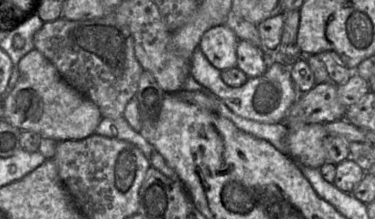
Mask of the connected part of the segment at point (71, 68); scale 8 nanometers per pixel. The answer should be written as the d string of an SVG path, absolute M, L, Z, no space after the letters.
M114 16L78 21L59 18L44 23L35 33L33 44L34 49L42 53L57 68L69 85L98 106L102 118L123 117L126 105L137 93L139 79L144 71L135 57L133 37L126 25L120 24Z

